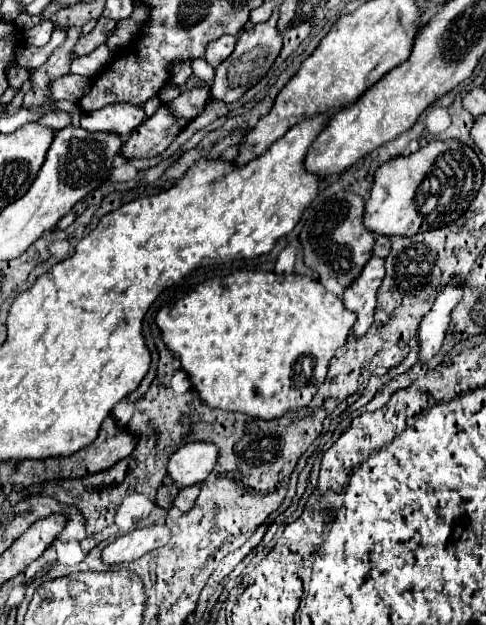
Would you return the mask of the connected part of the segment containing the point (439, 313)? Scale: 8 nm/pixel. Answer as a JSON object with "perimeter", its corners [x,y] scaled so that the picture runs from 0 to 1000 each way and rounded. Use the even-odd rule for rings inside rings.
{"perimeter":[[[932,448],[920,461],[903,467],[883,502],[870,506],[858,528],[858,547],[862,547],[858,579],[862,582],[879,582],[903,563],[916,541],[916,528],[924,522],[924,502],[949,474],[953,474],[953,454]]]}

